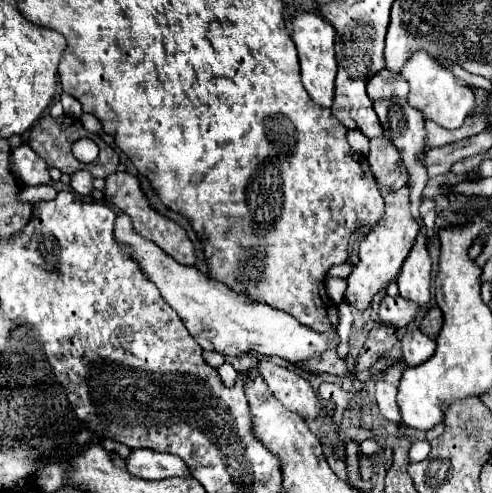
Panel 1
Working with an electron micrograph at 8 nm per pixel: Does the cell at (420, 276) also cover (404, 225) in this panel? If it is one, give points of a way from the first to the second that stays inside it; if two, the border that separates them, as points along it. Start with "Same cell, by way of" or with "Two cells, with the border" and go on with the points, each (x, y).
Two cells, with the border (396, 281), (423, 226)

